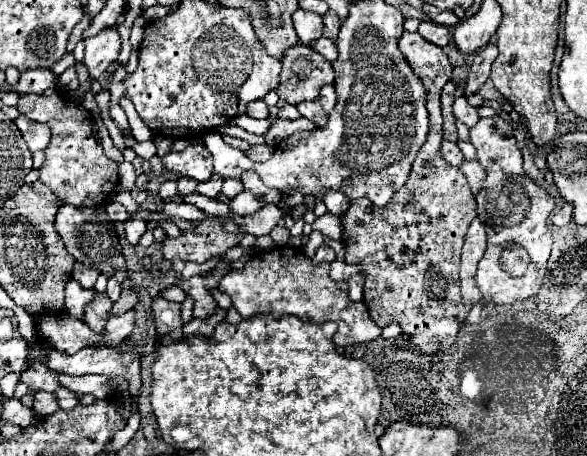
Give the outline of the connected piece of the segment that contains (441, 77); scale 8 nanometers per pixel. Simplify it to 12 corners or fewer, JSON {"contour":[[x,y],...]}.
{"contour":[[404,31],[398,49],[428,93],[430,129],[442,129],[440,93],[452,79],[446,53]]}

